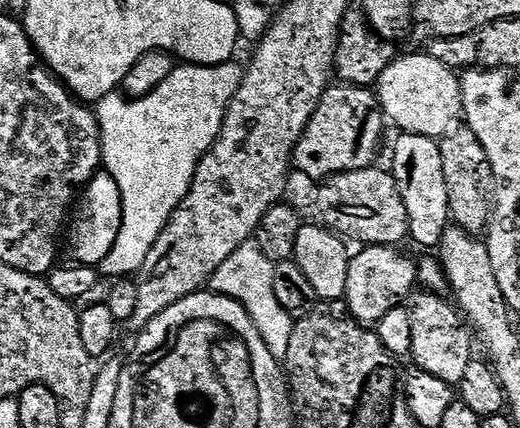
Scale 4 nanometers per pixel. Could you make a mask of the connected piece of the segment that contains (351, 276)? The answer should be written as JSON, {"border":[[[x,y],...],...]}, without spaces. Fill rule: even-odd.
{"border":[[[366,245],[361,248],[359,255],[355,254],[348,265],[348,285],[344,302],[352,317],[363,327],[373,328],[388,313],[388,309],[403,306],[411,298],[412,292],[418,283],[418,263],[410,260],[408,256],[401,255],[397,246],[375,247]]]}

